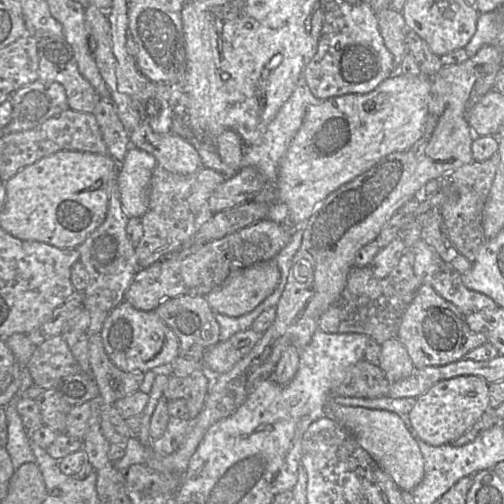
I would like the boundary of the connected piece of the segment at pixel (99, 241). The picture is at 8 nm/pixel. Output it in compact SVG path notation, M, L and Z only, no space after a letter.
M117 183L111 184L108 210L103 223L92 231L87 238L77 247L80 261L88 273L88 284L83 293L83 307L90 314L90 335L101 333L103 323L108 314L124 301L124 295L139 271L135 244L127 237L126 226L129 217L124 212L120 191Z

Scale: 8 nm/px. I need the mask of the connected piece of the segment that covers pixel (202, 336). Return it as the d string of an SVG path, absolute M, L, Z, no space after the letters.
M181 295L171 298L163 301L154 312L175 333L179 341L179 354L168 366L170 374L187 377L196 370L203 370L205 351L220 341L220 326L205 296Z

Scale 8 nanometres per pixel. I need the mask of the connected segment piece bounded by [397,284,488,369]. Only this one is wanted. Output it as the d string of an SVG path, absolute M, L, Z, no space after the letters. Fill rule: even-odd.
M422 284L414 299L405 310L398 329L397 338L403 344L416 369L427 366L444 366L465 358L474 348L485 344L487 338L473 332L465 321L465 315L452 303L441 297L431 286Z

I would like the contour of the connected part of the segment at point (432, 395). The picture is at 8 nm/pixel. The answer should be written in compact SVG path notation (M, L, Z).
M457 376L434 384L416 398L409 413L412 427L427 444L450 444L466 433L489 406L489 384L479 376Z

